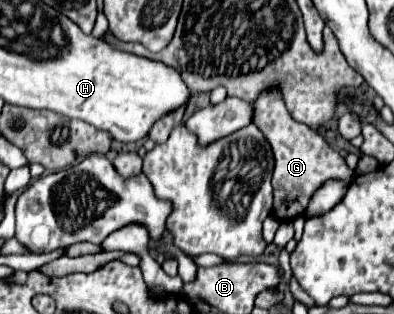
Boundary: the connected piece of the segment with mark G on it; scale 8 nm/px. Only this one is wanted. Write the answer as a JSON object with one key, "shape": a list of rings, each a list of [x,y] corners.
{"shape":[[[270,86],[262,90],[262,94],[254,100],[252,108],[254,108],[252,122],[264,132],[264,138],[270,142],[270,148],[274,152],[276,166],[274,166],[272,186],[274,186],[274,216],[276,218],[290,220],[298,214],[304,214],[314,190],[318,190],[330,178],[336,178],[342,182],[354,180],[356,172],[348,168],[346,160],[338,152],[334,152],[318,132],[290,118],[282,102],[282,92],[278,86]]]}

